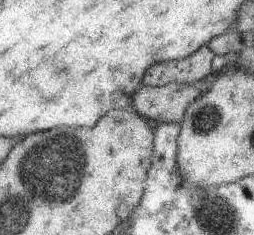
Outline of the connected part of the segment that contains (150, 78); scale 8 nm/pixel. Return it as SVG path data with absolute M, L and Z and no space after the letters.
M203 45L185 58L152 64L143 73L142 84L162 87L169 83L180 85L197 83L212 72L209 65L213 56L209 47Z

